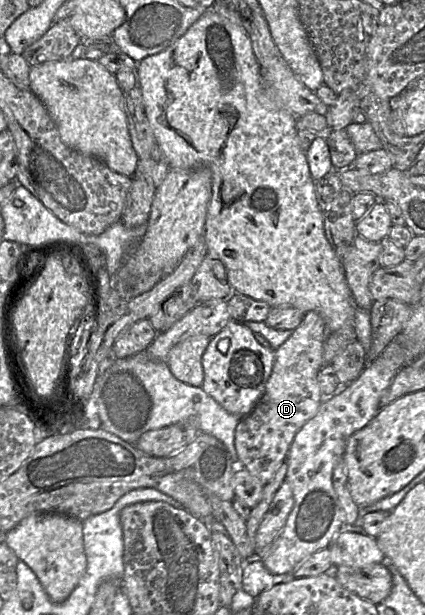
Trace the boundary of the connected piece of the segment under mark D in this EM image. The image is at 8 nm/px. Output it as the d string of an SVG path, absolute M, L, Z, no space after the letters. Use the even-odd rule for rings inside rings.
M319 313L304 314L291 336L274 350L274 364L264 392L253 410L236 426L234 443L238 459L264 486L287 459L297 432L316 415L323 401L318 377L324 366L324 329L325 321Z

